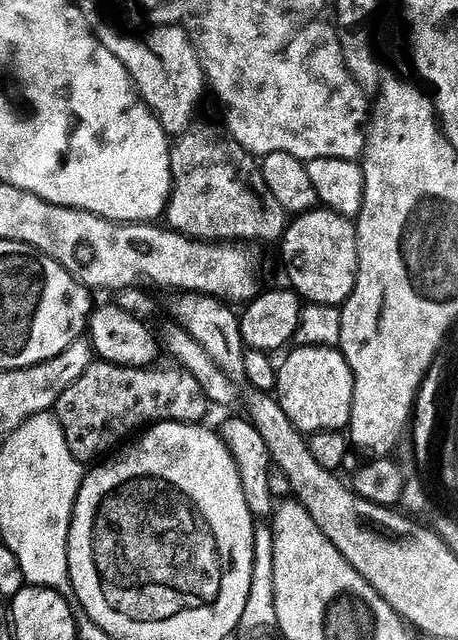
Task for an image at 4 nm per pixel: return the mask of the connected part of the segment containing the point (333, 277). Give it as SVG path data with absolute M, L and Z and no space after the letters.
M314 209L296 216L280 240L281 259L289 274L288 286L306 304L318 303L340 308L351 297L359 269L357 224L328 209Z

